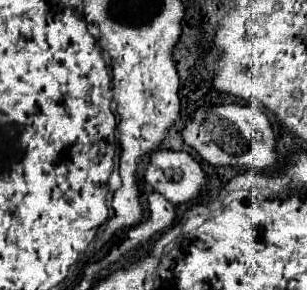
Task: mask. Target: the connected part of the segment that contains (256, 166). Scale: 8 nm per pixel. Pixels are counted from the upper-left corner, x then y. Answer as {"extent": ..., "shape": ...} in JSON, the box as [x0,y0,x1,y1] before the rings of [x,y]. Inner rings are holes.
{"extent":[180,104,276,172],"shape":[[[222,104],[196,108],[180,134],[184,144],[194,148],[206,162],[214,166],[244,166],[252,172],[262,172],[276,164],[272,124],[260,106]]]}

